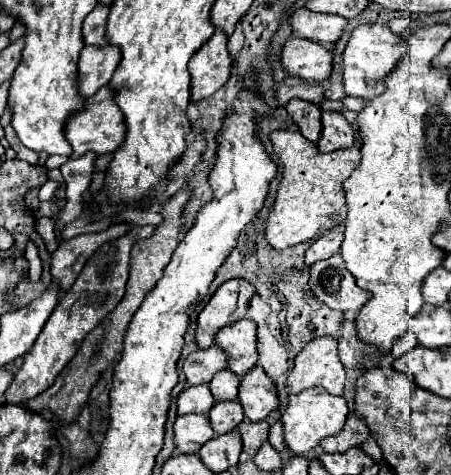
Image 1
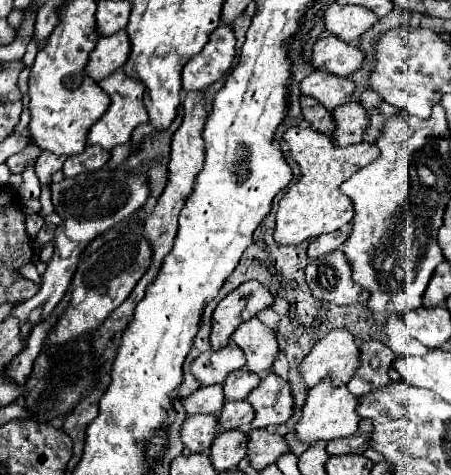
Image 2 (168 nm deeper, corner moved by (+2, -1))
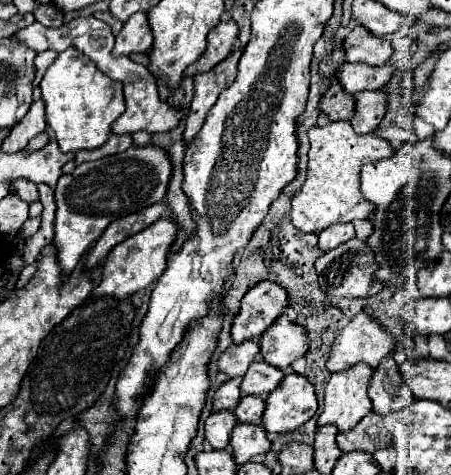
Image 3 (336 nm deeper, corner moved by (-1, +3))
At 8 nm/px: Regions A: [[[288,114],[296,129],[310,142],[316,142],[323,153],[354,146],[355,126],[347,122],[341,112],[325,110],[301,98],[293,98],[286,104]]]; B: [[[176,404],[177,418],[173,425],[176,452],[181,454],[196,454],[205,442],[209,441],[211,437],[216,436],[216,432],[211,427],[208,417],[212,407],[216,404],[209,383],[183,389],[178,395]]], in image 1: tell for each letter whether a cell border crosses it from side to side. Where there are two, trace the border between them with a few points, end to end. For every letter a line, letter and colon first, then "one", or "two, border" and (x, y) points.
A: two, border (322, 111), (321, 133), (316, 143)
B: two, border (177, 415), (184, 413), (205, 413), (207, 415)

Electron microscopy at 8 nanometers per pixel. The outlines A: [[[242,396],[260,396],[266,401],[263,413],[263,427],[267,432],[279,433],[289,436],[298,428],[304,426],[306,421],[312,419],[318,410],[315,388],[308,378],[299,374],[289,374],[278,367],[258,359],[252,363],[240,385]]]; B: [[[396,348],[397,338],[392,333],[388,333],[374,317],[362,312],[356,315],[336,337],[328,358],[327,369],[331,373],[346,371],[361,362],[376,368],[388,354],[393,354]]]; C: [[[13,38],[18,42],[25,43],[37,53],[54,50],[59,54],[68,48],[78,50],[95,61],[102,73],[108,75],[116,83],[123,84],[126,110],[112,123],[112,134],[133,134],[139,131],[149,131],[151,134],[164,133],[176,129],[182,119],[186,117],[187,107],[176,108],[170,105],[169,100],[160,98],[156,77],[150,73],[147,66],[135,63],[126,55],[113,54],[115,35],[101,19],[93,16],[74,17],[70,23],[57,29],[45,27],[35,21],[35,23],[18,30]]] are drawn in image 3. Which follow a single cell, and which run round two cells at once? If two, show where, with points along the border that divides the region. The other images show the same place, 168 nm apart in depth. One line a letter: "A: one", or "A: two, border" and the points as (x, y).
A: two, border (286, 372), (282, 381), (265, 400)
B: one
C: one

